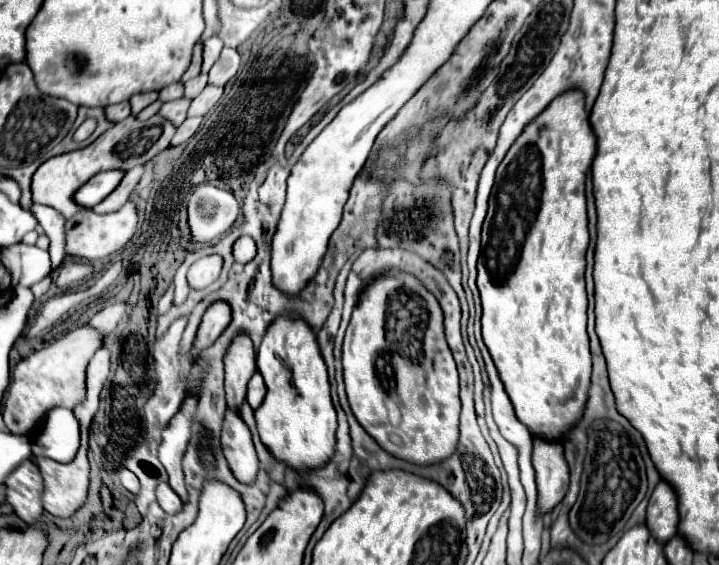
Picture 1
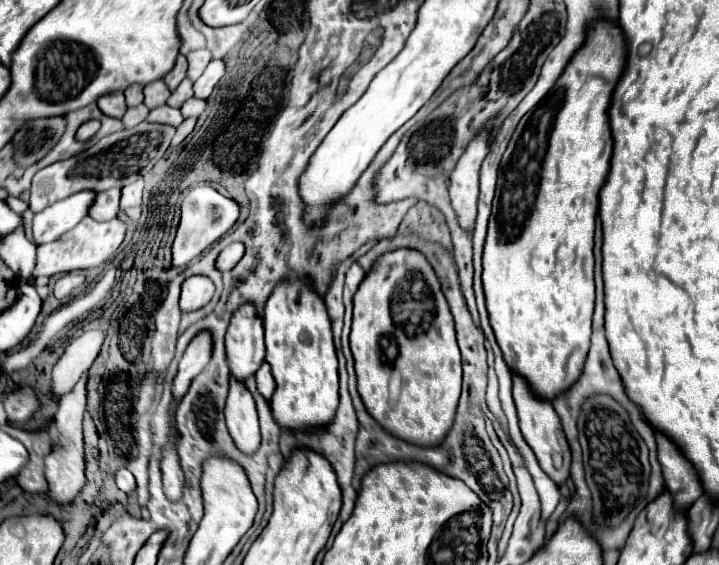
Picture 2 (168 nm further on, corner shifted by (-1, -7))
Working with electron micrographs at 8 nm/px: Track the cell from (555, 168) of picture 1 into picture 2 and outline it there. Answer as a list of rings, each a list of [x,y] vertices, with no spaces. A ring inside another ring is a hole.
[[[605,18],[601,22],[593,22],[593,26],[589,26],[589,38],[585,40],[585,46],[581,46],[581,50],[577,50],[577,54],[569,60],[569,66],[565,66],[565,74],[561,74],[553,90],[549,90],[549,94],[537,104],[537,108],[525,114],[525,118],[521,118],[521,122],[517,124],[509,140],[509,146],[503,154],[501,166],[499,166],[499,180],[497,180],[497,190],[495,190],[495,200],[493,200],[493,212],[489,218],[489,232],[487,232],[485,250],[483,250],[483,288],[485,288],[485,298],[487,298],[489,320],[491,320],[491,328],[495,332],[497,344],[509,368],[525,376],[531,388],[541,398],[549,398],[549,400],[553,400],[557,392],[565,390],[569,384],[573,384],[579,378],[583,362],[585,362],[585,354],[589,350],[591,318],[593,318],[593,306],[595,306],[593,232],[595,232],[595,218],[597,218],[597,208],[599,208],[599,190],[607,180],[609,166],[611,166],[611,154],[613,154],[613,138],[611,138],[607,112],[611,106],[613,90],[625,70],[625,62],[627,62],[627,44],[625,44],[625,36],[619,24],[605,22]]]

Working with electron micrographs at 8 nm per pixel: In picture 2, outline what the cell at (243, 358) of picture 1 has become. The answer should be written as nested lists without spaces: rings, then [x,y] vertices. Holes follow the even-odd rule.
[[[249,302],[237,308],[237,314],[231,318],[229,330],[225,334],[229,370],[237,380],[245,380],[247,376],[255,374],[261,362],[265,360],[265,340],[263,340],[263,318],[257,314],[257,308]]]

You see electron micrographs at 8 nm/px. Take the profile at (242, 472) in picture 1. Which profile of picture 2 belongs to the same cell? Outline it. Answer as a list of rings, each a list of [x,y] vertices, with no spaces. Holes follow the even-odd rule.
[[[229,376],[229,396],[225,406],[227,428],[245,454],[253,454],[259,448],[259,416],[255,408],[253,394],[247,390],[245,382],[237,382],[237,378]]]

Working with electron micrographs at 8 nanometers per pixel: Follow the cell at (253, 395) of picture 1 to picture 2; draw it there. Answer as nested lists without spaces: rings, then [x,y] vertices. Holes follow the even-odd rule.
[[[263,362],[259,366],[259,370],[255,372],[255,378],[257,378],[257,388],[259,392],[269,400],[275,392],[275,380],[273,380],[273,374],[271,374],[271,368],[267,362]]]

